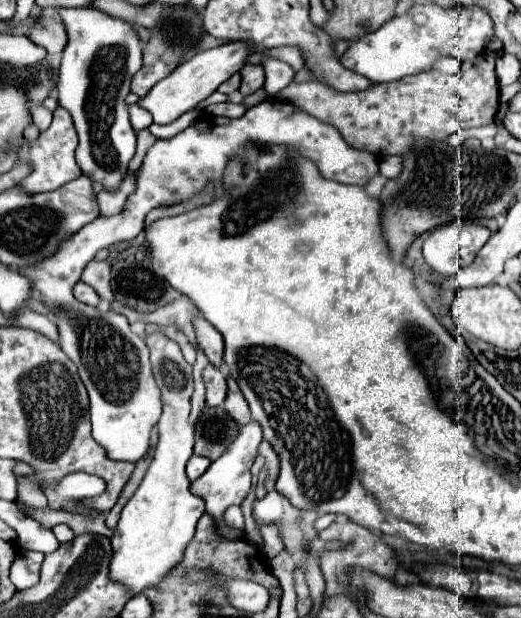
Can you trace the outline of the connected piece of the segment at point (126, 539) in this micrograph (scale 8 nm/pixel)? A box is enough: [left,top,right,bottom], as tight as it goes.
[110,333,204,595]

